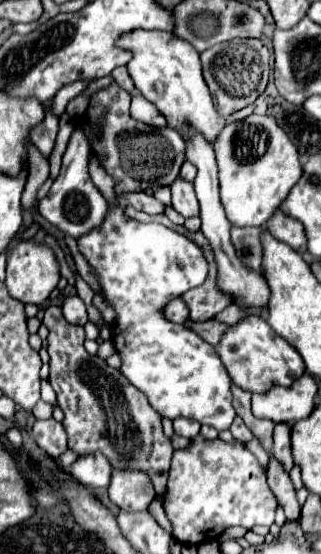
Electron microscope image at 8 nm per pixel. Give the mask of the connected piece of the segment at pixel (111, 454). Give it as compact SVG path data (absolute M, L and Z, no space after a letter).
M48 306L42 324L50 330L48 380L56 392L56 402L64 412L62 424L68 434L70 450L78 456L102 452L112 468L132 468L148 474L160 496L166 490L170 458L174 452L162 432L162 416L146 402L146 394L132 386L120 370L108 368L106 360L86 352L84 328L66 322L60 306Z

